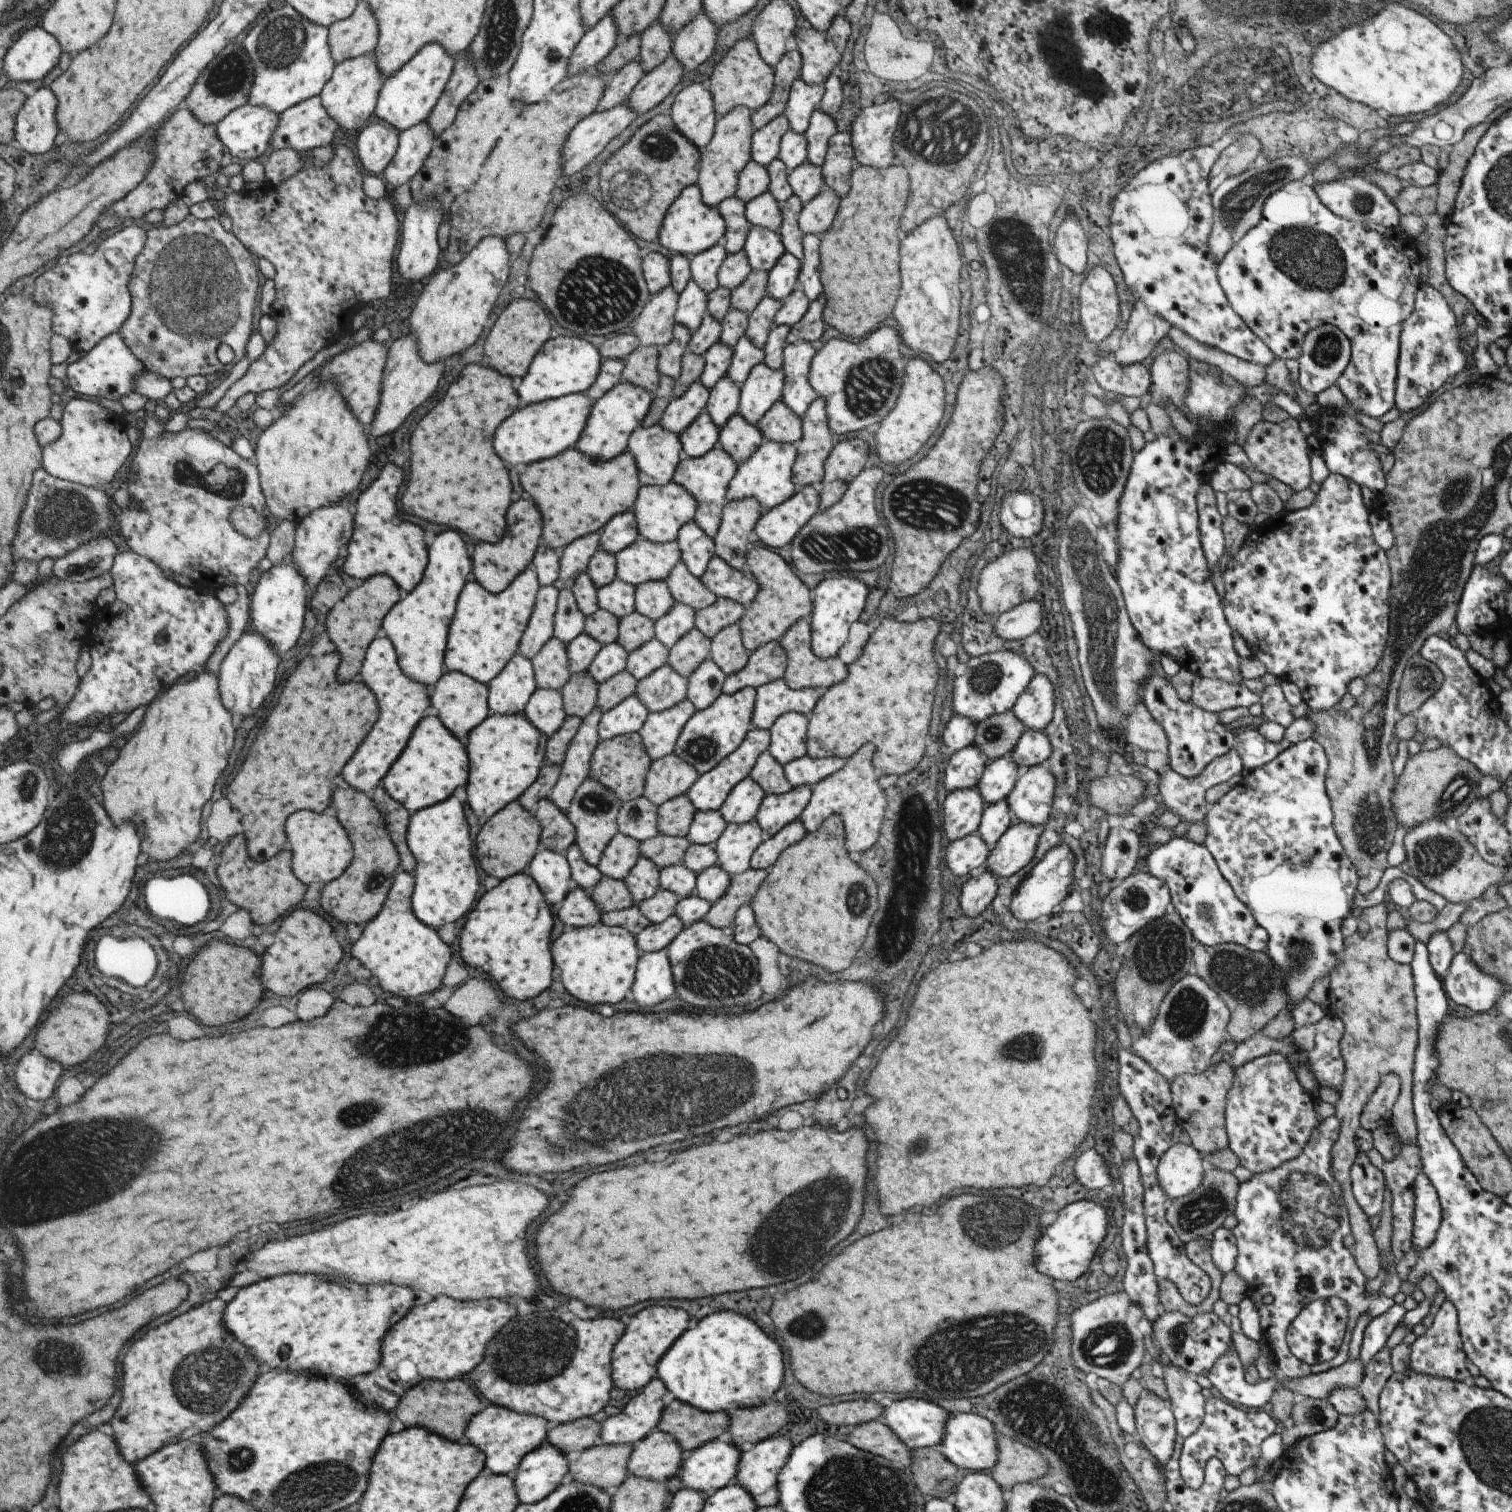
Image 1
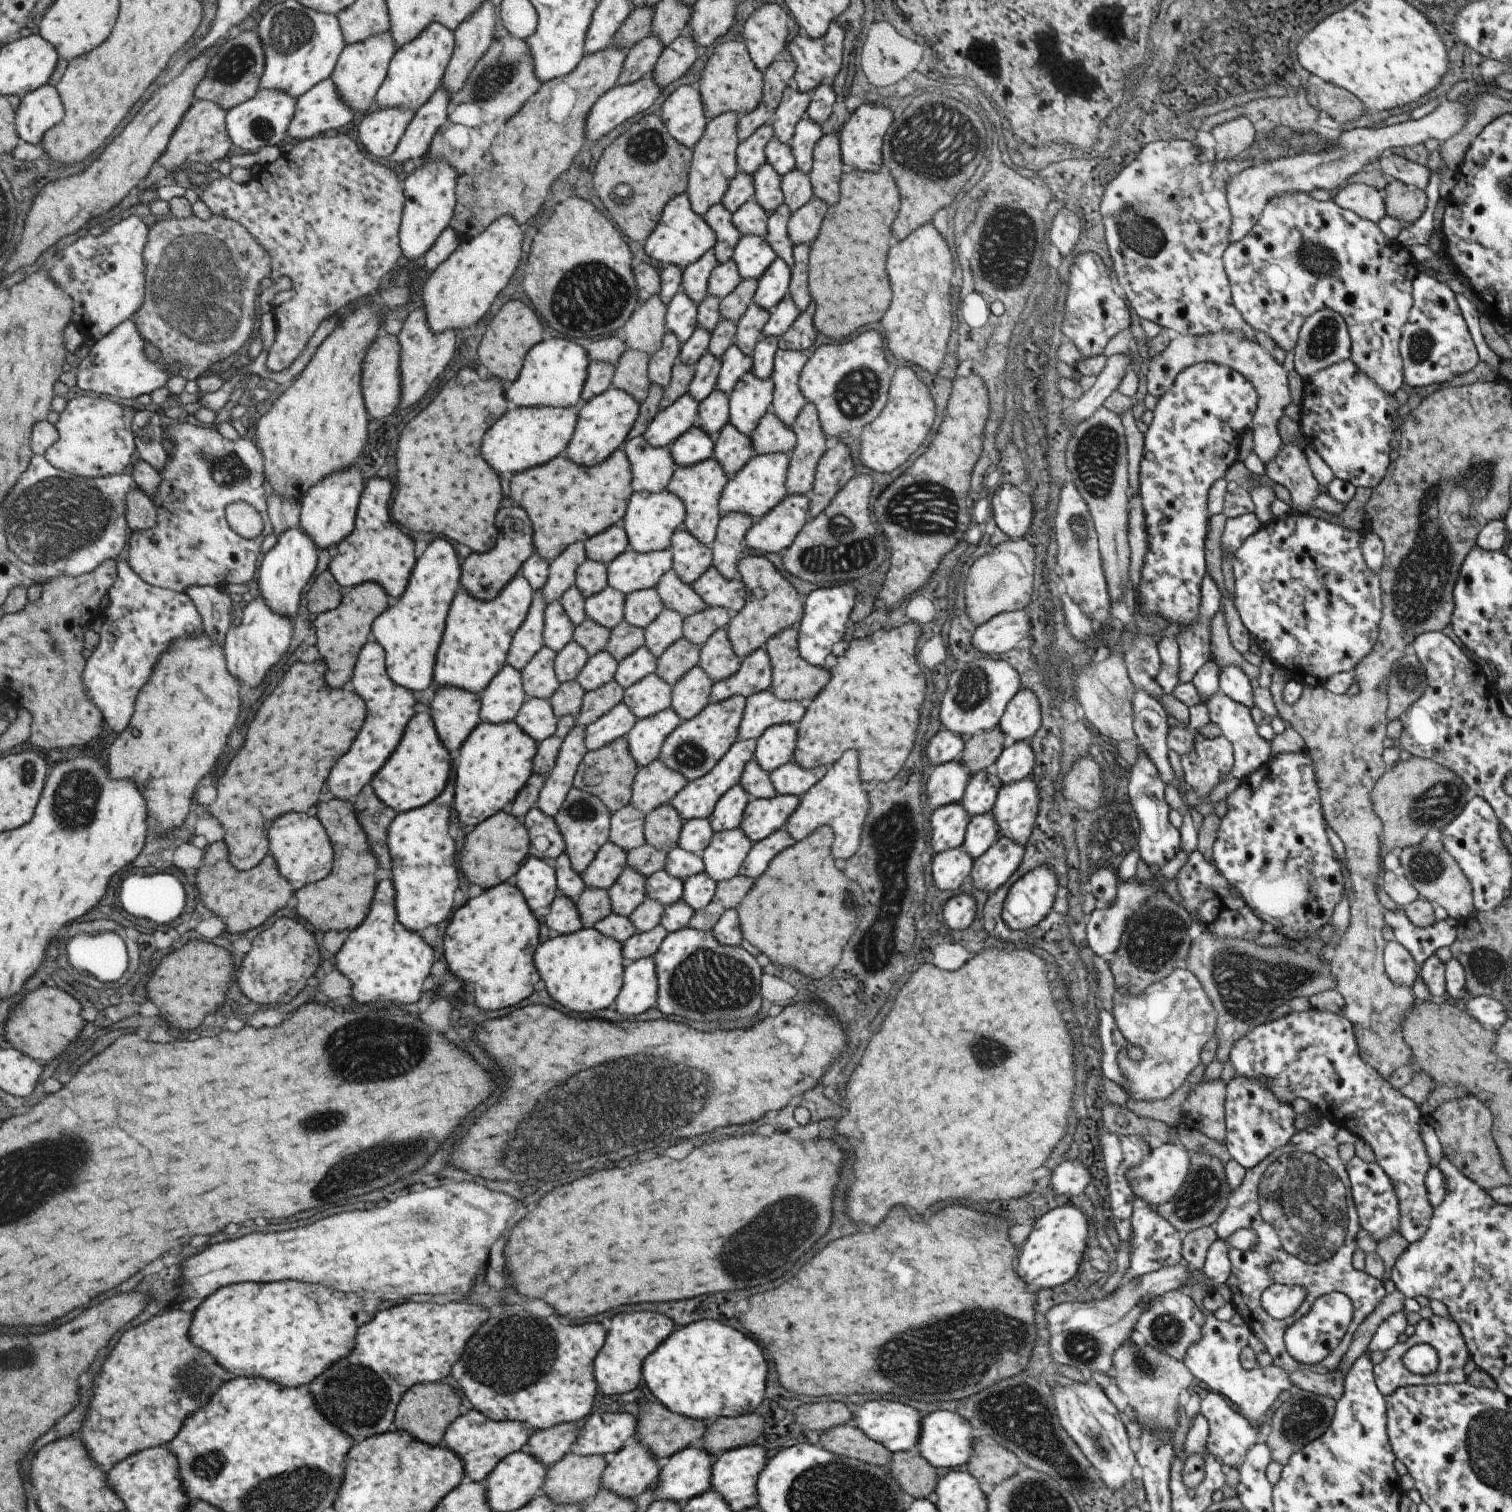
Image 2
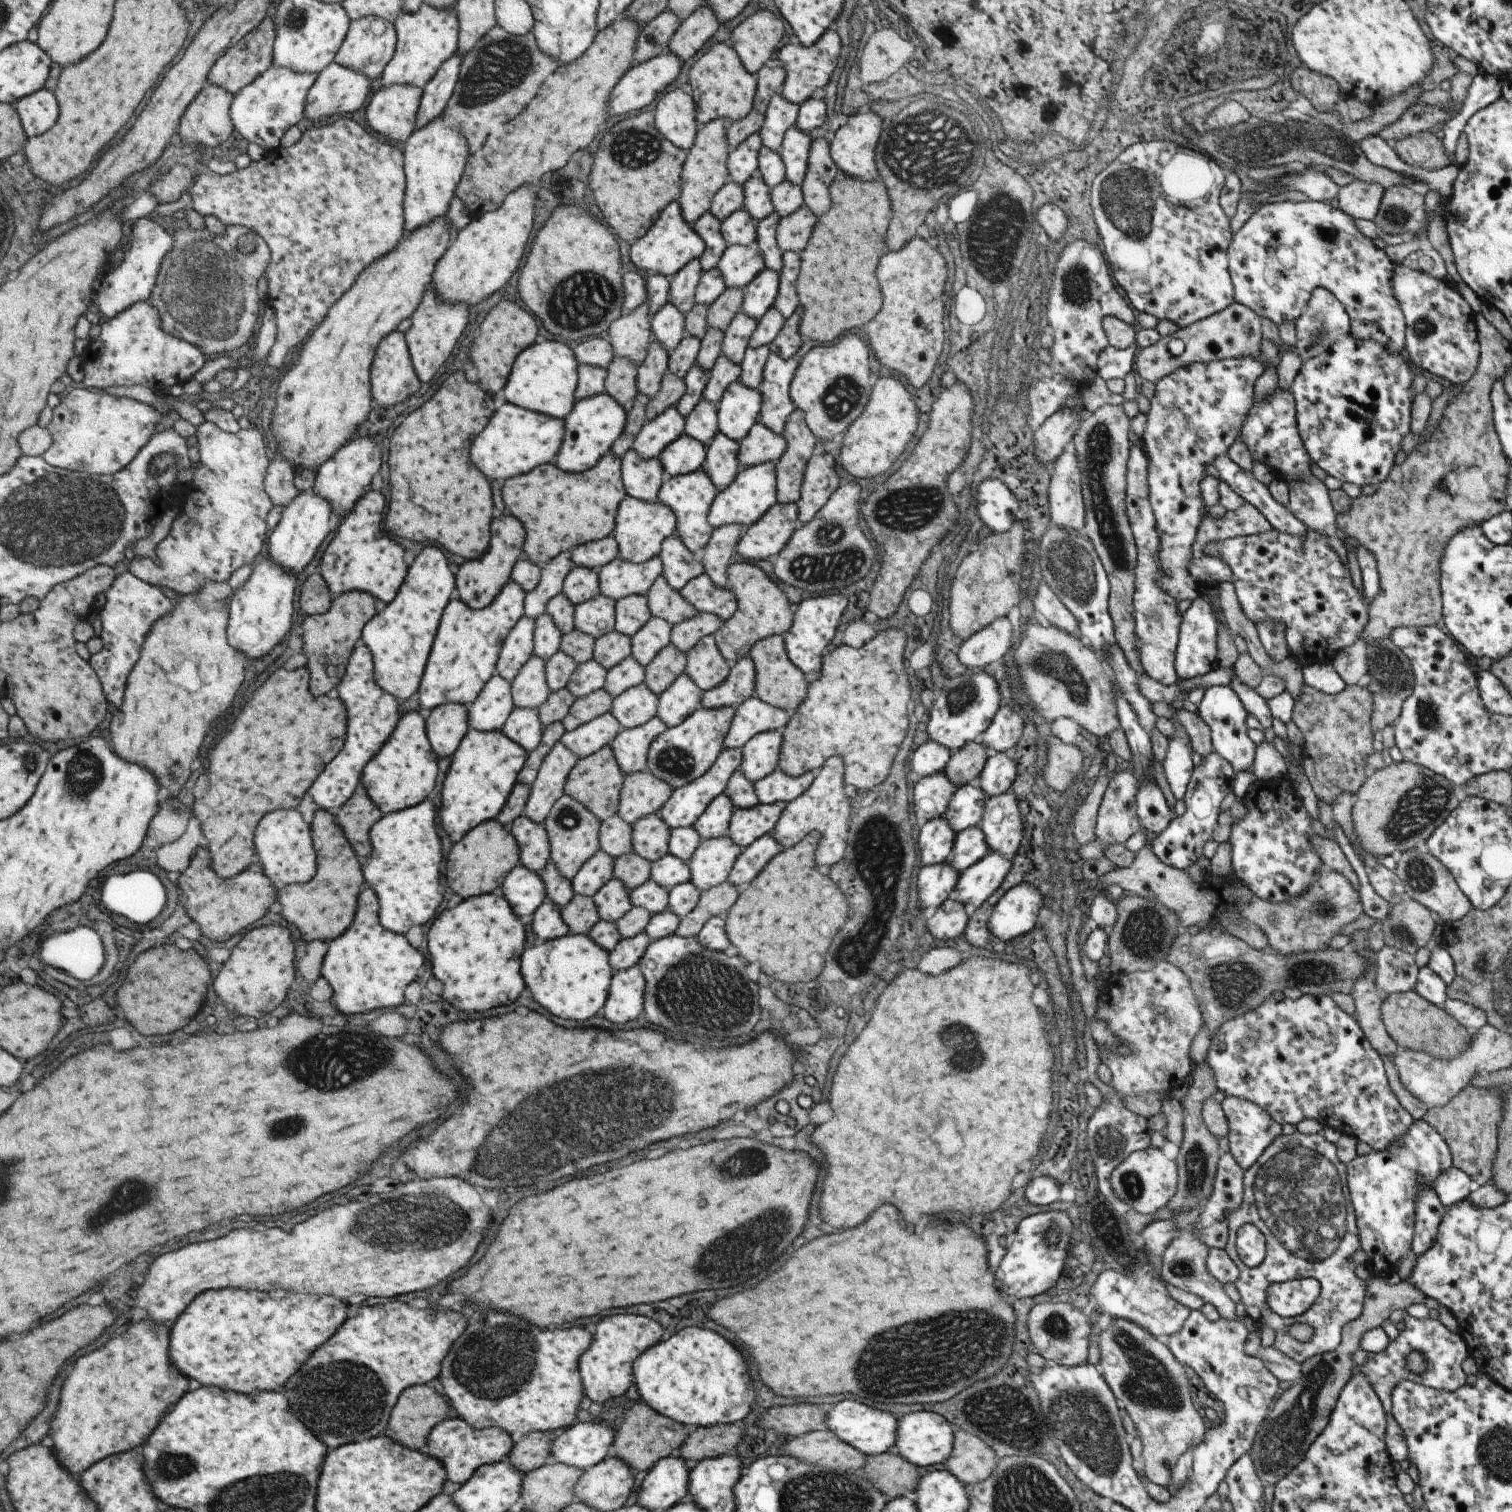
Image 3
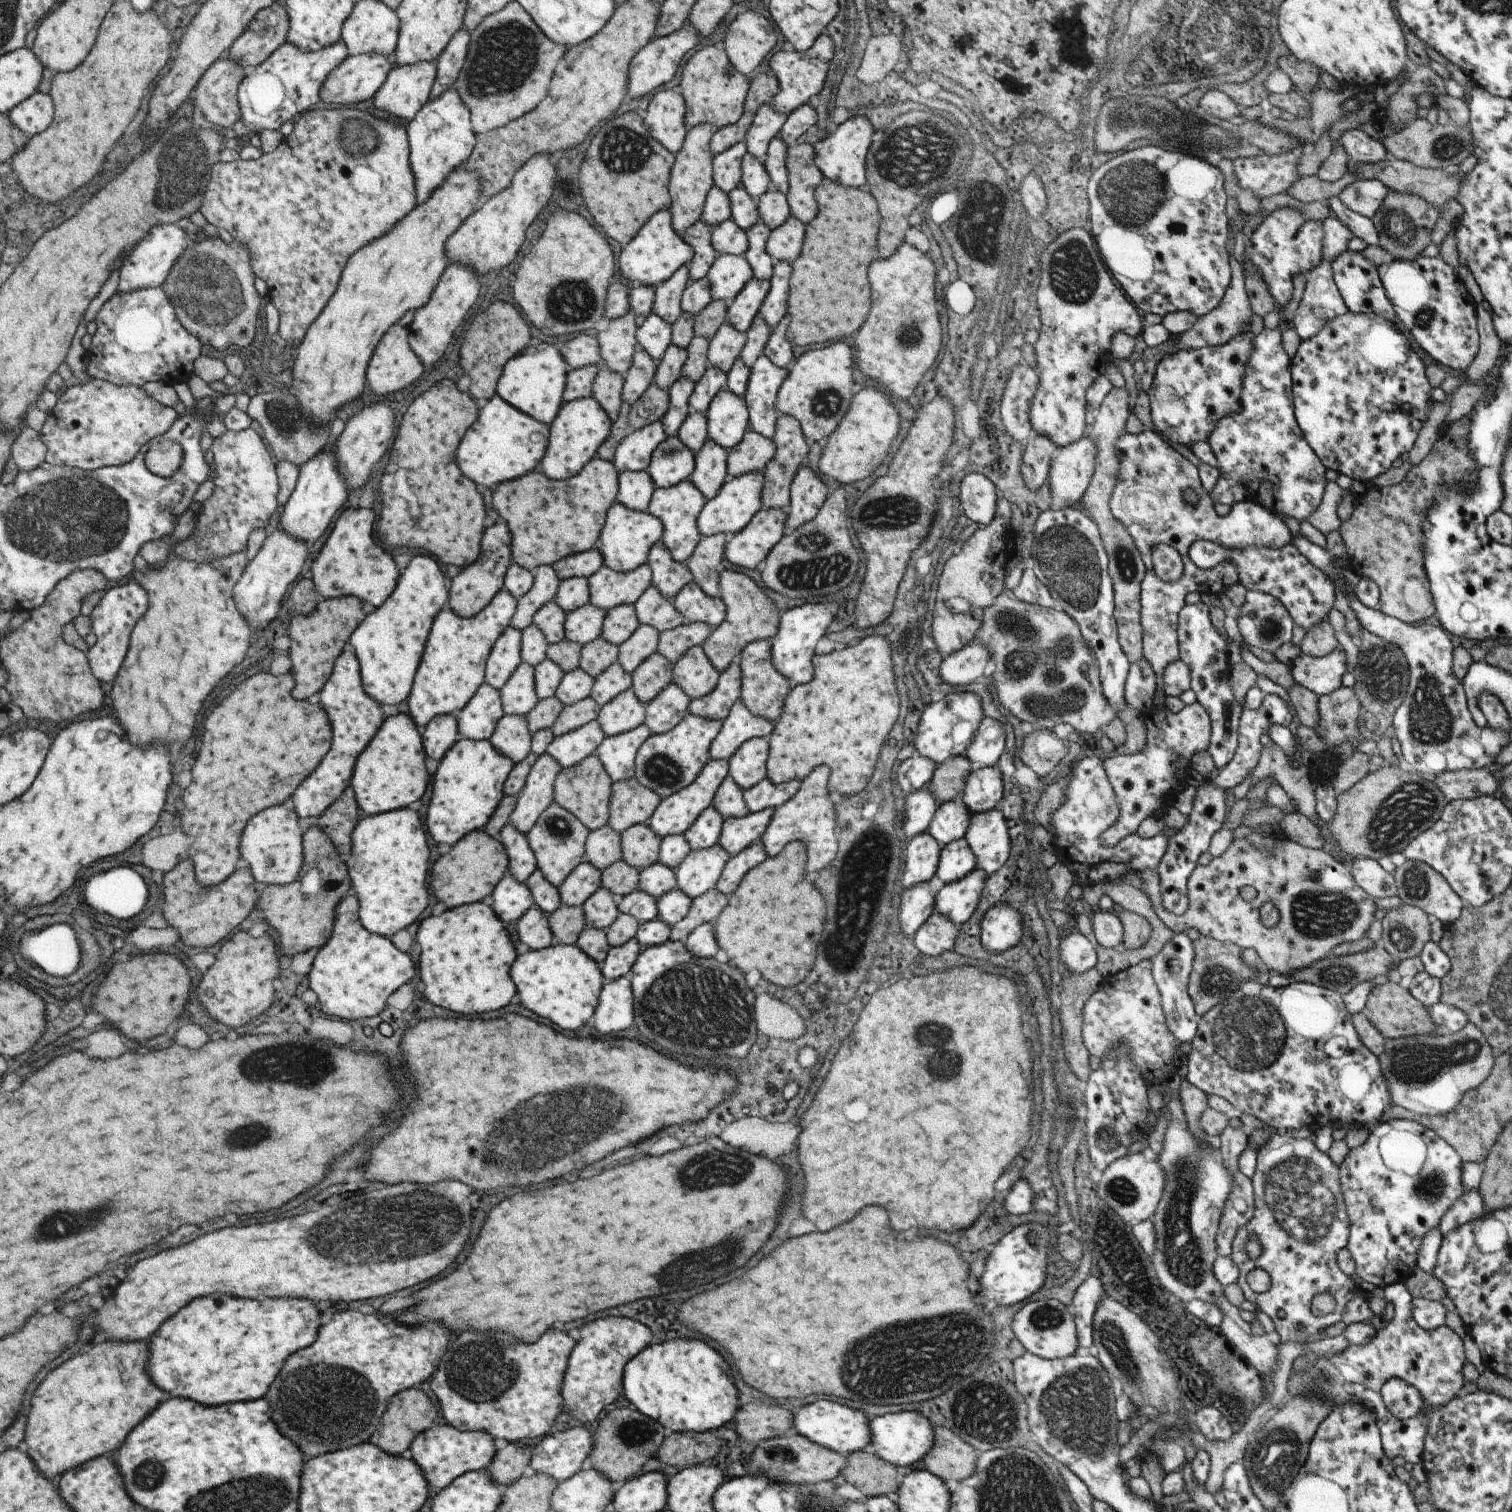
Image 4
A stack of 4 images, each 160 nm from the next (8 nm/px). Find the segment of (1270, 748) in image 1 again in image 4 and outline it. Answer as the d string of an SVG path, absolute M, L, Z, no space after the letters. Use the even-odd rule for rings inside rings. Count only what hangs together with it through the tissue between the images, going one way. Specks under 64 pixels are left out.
M1201 601L1192 605L1184 604L1177 615L1176 633L1178 658L1188 668L1190 689L1195 693L1196 701L1205 709L1210 720L1210 735L1206 750L1215 768L1219 770L1232 759L1237 748L1238 718L1244 709L1234 698L1228 683L1230 666L1227 643L1211 625L1207 608Z

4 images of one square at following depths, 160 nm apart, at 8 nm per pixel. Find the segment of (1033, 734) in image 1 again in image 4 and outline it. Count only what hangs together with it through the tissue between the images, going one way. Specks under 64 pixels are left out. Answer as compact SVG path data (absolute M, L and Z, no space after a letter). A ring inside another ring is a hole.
M995 765L971 771L958 799L965 803L970 814L984 813L998 806L1003 790L1002 774Z

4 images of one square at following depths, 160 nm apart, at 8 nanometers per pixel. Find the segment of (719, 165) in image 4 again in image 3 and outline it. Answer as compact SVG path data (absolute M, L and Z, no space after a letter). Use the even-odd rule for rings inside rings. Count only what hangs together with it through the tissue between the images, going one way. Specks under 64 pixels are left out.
M758 132L750 134L734 149L730 149L726 167L729 180L742 185L758 168L758 150L761 146L761 137Z

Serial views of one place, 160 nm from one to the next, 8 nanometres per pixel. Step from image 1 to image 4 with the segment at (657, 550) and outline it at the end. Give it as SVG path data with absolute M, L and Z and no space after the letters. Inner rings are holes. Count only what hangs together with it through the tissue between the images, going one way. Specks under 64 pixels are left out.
M645 563L627 572L615 572L602 564L588 576L588 602L605 612L617 605L633 604L650 585L651 577Z

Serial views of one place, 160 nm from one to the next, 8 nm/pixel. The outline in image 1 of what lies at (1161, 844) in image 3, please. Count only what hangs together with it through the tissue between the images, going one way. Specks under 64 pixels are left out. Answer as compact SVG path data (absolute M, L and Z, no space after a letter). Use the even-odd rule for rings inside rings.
M1150 672L1147 681L1139 689L1140 700L1151 718L1165 731L1168 740L1169 766L1183 777L1200 773L1214 758L1223 756L1236 744L1236 738L1223 726L1216 713L1195 706L1190 700L1182 701L1174 688Z

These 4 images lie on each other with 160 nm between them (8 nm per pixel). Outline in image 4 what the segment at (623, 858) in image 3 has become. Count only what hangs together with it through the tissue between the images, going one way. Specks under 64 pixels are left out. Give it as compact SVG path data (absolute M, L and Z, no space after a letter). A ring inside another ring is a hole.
M619 859L600 872L600 886L609 890L613 897L618 899L637 888L638 874L639 870Z

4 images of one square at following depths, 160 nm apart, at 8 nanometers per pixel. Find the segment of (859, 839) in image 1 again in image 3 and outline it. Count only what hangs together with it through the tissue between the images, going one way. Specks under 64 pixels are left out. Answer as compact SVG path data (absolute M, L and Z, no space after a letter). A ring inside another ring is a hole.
M827 758L820 768L821 770L816 770L815 778L807 790L785 805L772 828L771 836L784 849L797 844L808 832L819 833L814 861L818 865L826 864L831 867L842 859L846 847L848 814L852 800L843 793L844 768L841 758Z

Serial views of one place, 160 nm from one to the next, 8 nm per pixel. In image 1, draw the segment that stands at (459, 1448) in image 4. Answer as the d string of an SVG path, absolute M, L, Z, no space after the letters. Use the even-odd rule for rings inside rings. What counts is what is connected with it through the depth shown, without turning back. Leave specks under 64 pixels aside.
M491 1404L469 1419L462 1441L476 1446L482 1452L484 1468L491 1473L514 1474L523 1456L535 1450L546 1438L547 1421L542 1416L518 1413L504 1406Z

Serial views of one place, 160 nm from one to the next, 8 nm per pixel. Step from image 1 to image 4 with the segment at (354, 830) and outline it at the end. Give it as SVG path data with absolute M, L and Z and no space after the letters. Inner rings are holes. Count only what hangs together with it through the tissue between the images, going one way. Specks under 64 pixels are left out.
M311 825L305 833L305 866L299 879L288 885L269 884L260 894L261 912L280 935L283 954L292 956L319 948L330 937L335 907L352 885L341 857L328 835Z

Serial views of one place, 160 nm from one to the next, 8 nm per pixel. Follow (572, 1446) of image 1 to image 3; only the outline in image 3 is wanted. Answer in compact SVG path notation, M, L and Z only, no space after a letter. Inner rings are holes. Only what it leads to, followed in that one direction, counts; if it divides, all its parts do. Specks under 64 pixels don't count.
M535 1431L522 1436L507 1456L510 1465L525 1474L547 1463L554 1434L549 1431Z

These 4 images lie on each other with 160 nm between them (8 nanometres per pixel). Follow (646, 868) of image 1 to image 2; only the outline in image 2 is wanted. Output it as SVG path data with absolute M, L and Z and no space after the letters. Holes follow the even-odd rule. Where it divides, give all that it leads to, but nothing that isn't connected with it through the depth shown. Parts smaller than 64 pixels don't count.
M629 865L622 868L617 880L608 888L608 898L612 912L628 917L645 898L646 878Z

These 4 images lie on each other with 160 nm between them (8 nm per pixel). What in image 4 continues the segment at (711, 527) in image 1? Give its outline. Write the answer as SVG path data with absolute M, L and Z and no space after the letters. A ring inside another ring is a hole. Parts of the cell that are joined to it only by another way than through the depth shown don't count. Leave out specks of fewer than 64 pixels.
M687 479L667 488L657 487L652 492L646 511L662 522L664 531L660 541L670 552L673 560L685 562L702 537L696 527L696 518L705 501L704 494Z

